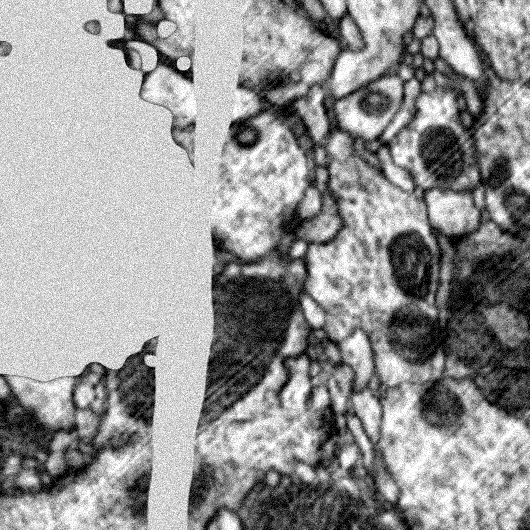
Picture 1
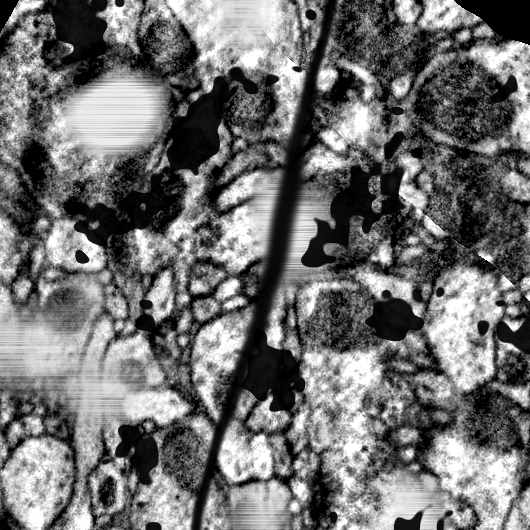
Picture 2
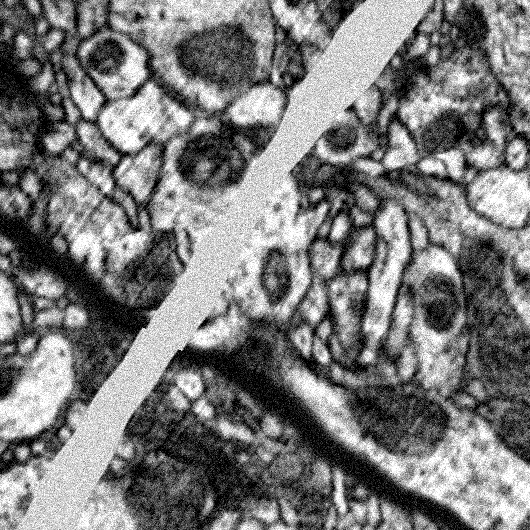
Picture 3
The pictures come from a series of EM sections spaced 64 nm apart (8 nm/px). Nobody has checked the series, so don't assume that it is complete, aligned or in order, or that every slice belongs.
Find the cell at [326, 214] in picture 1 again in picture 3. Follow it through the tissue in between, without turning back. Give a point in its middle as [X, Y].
[360, 253]

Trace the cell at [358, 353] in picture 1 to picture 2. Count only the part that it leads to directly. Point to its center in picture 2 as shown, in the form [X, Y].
[251, 182]

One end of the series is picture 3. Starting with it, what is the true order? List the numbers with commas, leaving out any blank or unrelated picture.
3, 2, 1

